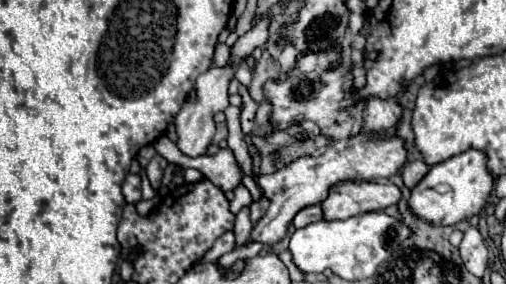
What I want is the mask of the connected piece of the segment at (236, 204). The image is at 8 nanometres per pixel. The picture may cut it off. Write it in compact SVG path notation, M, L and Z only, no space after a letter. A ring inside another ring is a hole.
M239 185L239 187L235 189L235 199L231 201L231 211L233 211L233 213L237 213L239 209L243 209L243 207L249 207L251 203L253 203L253 197L251 197L251 193L247 191L247 187Z

